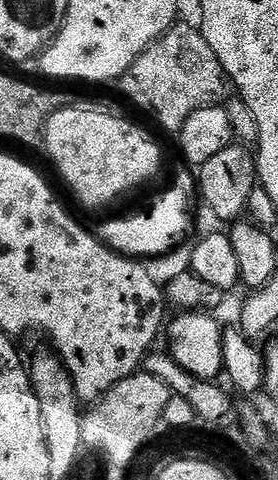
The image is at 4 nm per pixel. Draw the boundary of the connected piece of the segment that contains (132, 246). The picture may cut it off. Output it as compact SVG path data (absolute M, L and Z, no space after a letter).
M181 165L170 177L165 192L155 196L150 207L121 215L118 219L105 219L95 227L95 234L109 250L119 255L136 257L141 261L149 261L152 255L165 255L172 247L179 246L189 231L189 198L195 195L198 187L194 172L188 166Z

